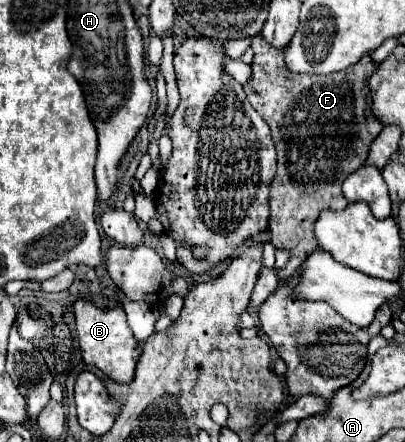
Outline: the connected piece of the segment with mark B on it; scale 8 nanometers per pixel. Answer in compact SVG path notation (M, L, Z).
M79 299L75 303L75 319L77 319L77 333L81 343L83 361L101 369L107 377L117 383L129 383L135 377L135 367L141 357L141 345L137 343L131 327L127 325L123 307L115 309L99 309L89 301Z

